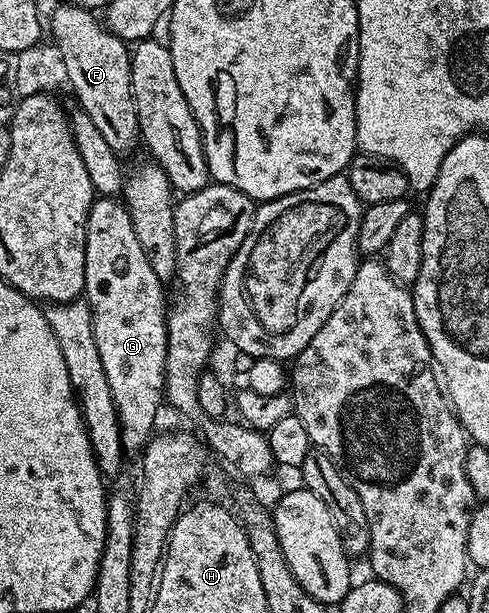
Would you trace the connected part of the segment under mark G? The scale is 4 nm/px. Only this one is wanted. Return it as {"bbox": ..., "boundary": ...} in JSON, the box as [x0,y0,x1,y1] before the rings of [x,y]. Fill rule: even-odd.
{"bbox":[83,196,169,454],"boundary":[[[96,196],[89,207],[87,238],[85,239],[85,287],[83,292],[93,315],[93,339],[97,339],[97,351],[101,354],[101,367],[105,367],[105,379],[109,379],[109,391],[113,391],[113,403],[117,407],[119,426],[123,436],[124,454],[142,454],[148,441],[156,432],[155,420],[159,408],[165,405],[167,384],[167,315],[169,301],[163,298],[164,282],[159,281],[150,267],[149,259],[141,249],[134,234],[133,219],[126,206],[116,197]]]}

